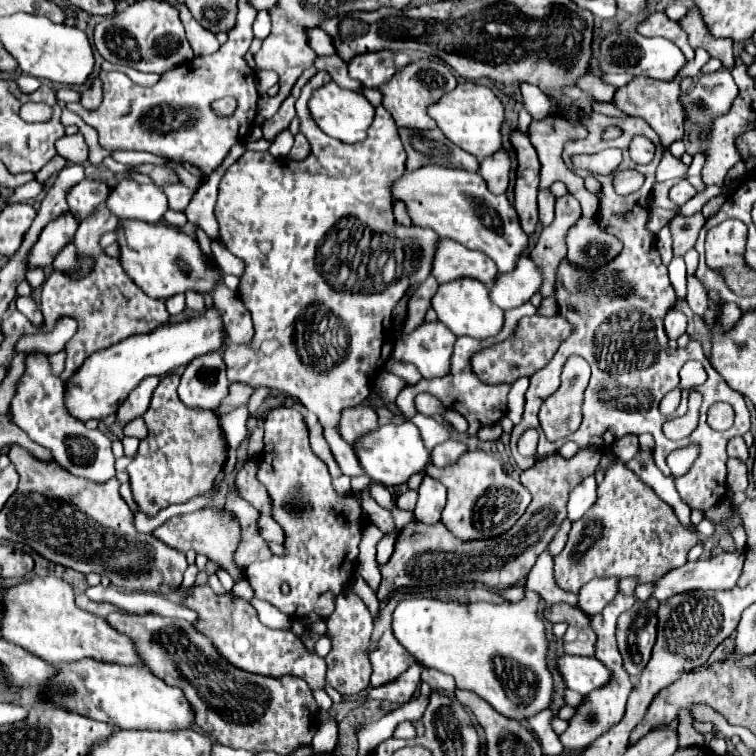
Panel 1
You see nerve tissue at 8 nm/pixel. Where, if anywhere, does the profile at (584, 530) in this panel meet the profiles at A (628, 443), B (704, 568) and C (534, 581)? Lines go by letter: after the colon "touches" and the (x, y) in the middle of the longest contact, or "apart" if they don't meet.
A: touches (619, 460)
B: touches (669, 571)
C: touches (556, 583)

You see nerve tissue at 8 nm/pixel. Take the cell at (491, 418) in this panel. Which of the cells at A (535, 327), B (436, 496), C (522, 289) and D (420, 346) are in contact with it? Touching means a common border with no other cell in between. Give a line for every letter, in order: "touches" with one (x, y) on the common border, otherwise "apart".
A: touches (493, 345)
B: apart
C: touches (516, 307)
D: touches (449, 364)

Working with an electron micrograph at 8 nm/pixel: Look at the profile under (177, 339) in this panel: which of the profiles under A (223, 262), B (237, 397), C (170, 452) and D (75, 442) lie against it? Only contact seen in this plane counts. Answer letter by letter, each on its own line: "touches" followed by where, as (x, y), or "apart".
A: apart
B: apart
C: touches (170, 372)
D: touches (67, 410)

